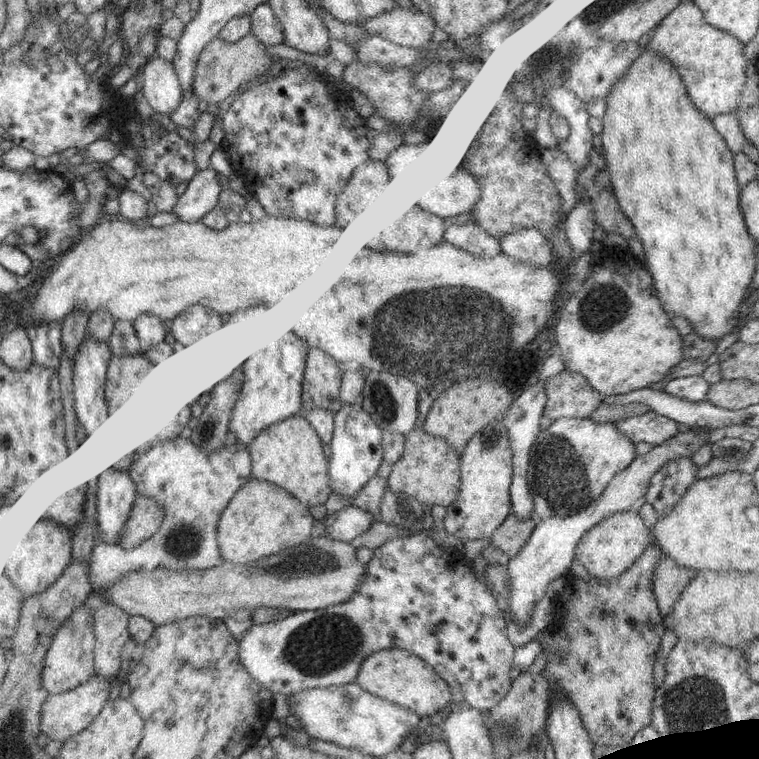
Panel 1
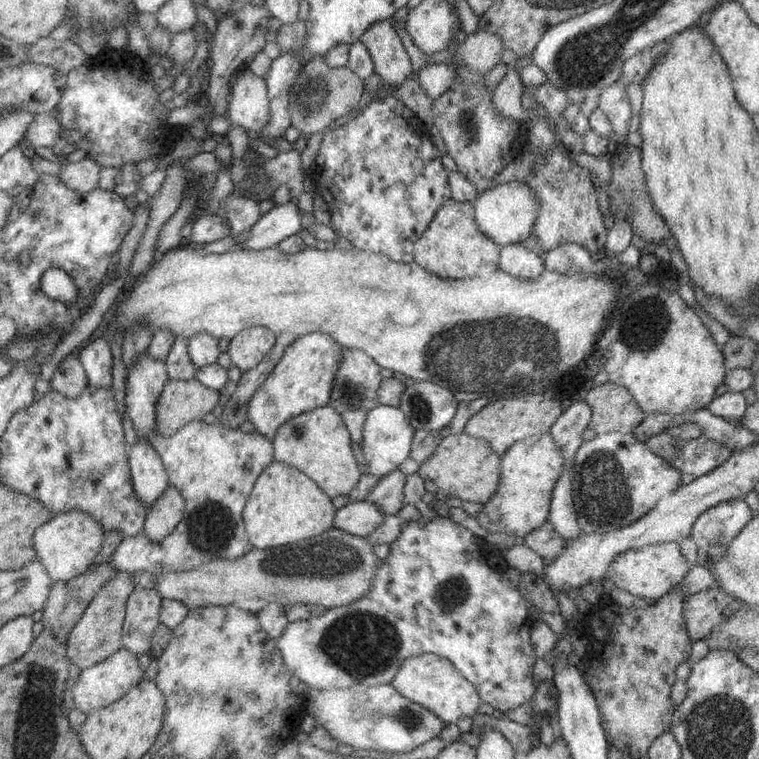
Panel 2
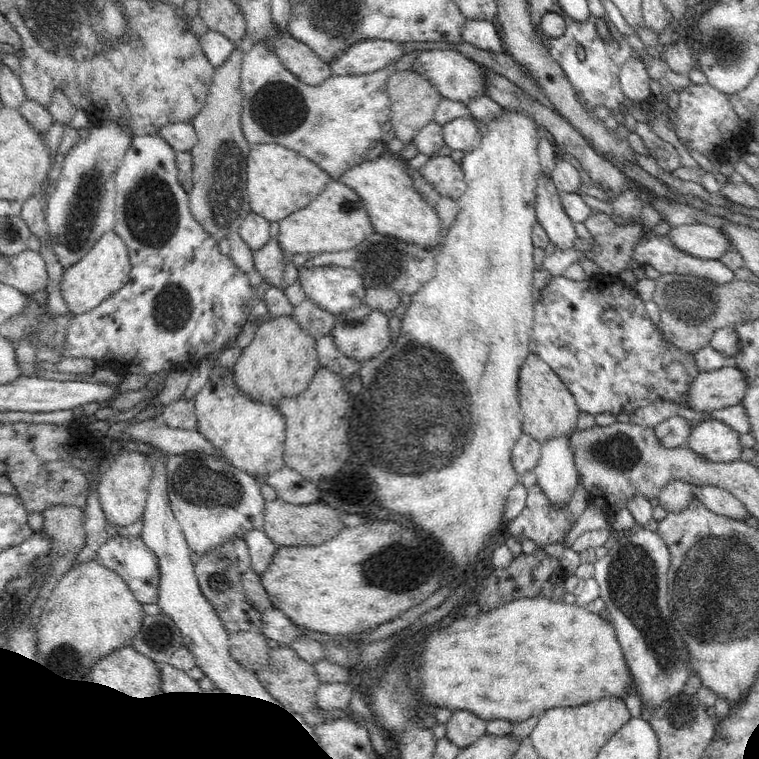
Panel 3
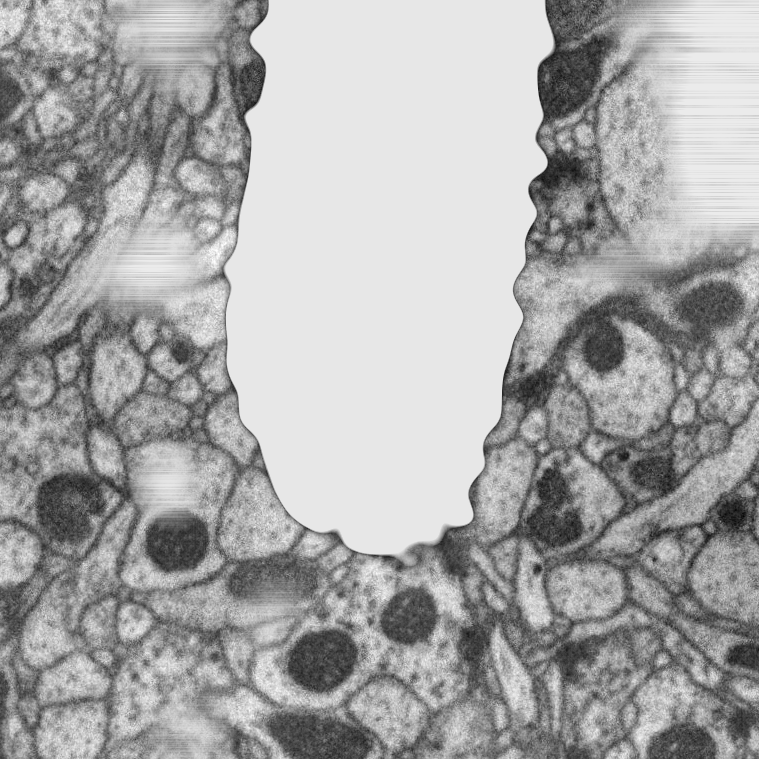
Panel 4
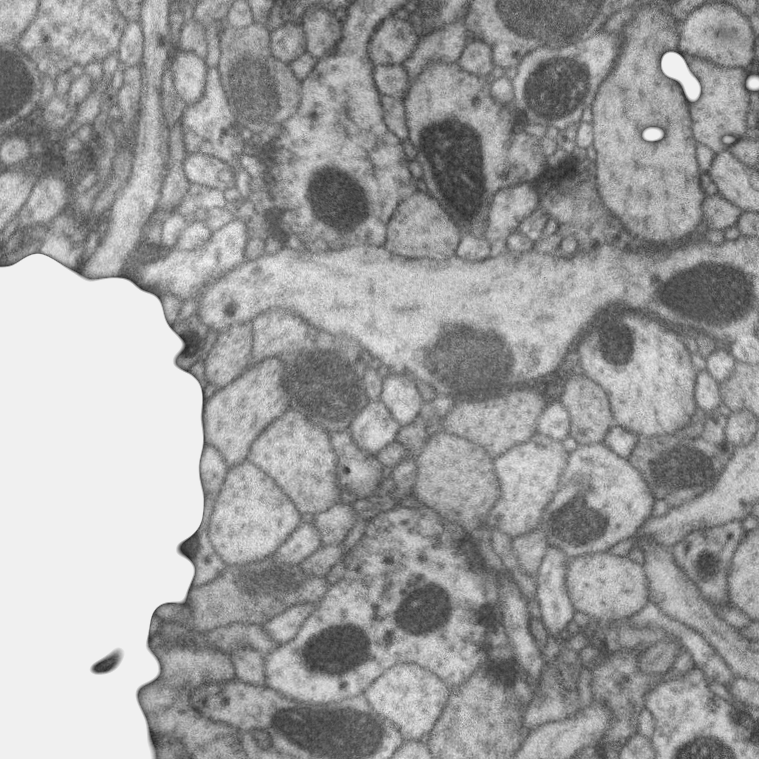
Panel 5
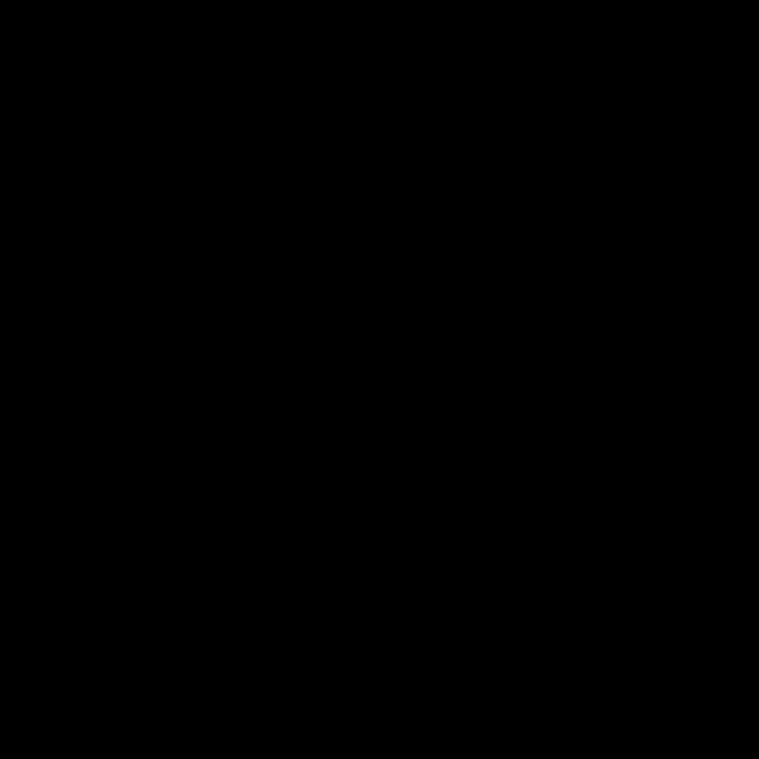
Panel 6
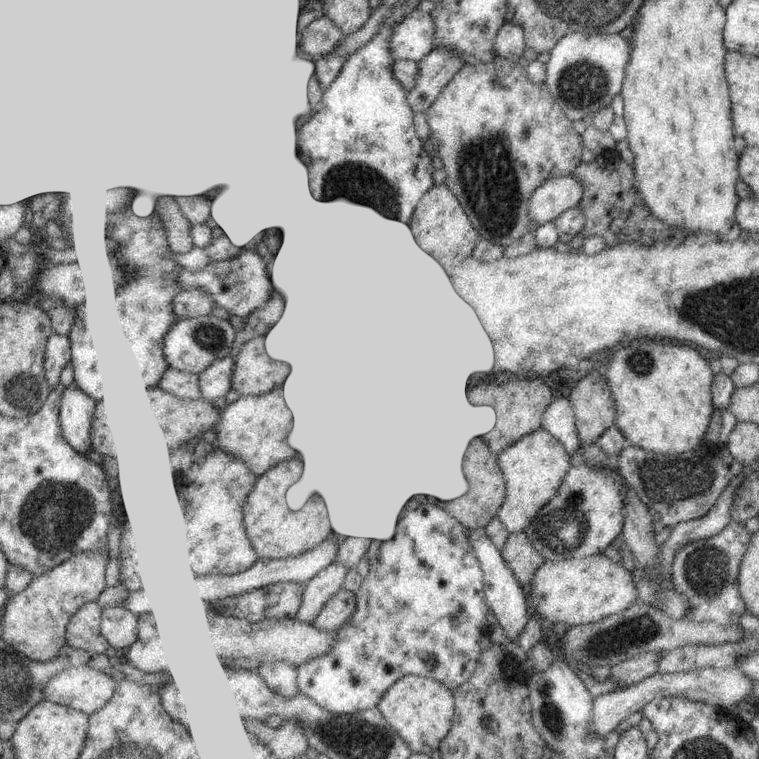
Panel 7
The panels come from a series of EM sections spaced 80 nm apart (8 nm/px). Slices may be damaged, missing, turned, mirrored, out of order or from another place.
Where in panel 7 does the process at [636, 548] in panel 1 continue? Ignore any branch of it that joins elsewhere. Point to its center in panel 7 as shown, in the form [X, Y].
[572, 592]

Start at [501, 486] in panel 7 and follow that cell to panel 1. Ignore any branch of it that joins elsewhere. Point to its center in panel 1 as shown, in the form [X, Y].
[428, 473]

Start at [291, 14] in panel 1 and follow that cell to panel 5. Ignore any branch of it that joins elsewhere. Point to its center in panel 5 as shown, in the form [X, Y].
[322, 29]

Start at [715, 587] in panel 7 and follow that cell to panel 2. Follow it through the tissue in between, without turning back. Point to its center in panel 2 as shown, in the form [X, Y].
[714, 530]

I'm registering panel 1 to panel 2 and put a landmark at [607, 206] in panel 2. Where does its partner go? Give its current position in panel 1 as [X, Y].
[568, 200]

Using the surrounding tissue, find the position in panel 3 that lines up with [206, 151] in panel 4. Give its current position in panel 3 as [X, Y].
[645, 233]

